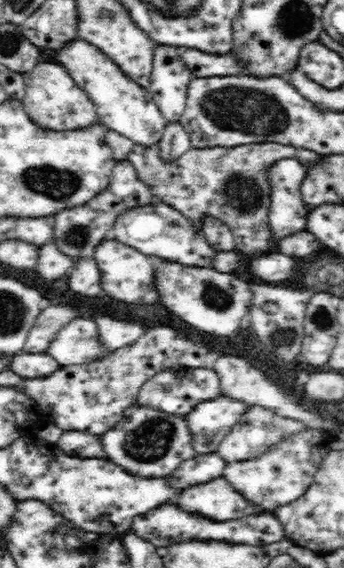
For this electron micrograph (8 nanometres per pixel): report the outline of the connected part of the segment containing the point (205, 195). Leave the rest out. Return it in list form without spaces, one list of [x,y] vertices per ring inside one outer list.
[[[158,142],[151,146],[134,143],[125,155],[125,160],[137,170],[138,180],[149,188],[155,201],[177,210],[198,232],[202,231],[204,218],[220,220],[233,233],[235,250],[246,254],[268,253],[274,247],[268,226],[270,189],[265,172],[278,160],[286,158],[300,162],[307,172],[325,160],[311,150],[278,143],[244,144],[232,148],[192,146],[183,156],[178,156],[178,160],[162,160]]]

